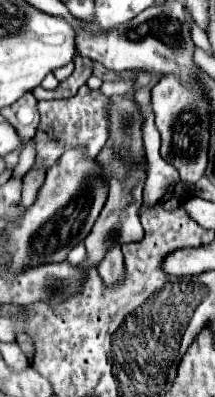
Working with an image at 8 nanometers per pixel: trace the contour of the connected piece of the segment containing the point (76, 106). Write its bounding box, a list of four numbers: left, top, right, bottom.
[35,85,111,169]

